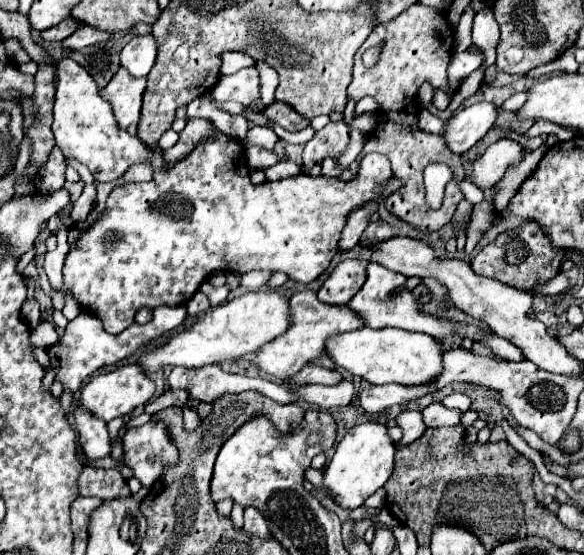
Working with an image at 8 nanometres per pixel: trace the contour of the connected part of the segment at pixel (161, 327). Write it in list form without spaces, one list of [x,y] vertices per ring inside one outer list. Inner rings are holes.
[[[176,305],[176,307],[156,307],[154,309],[154,317],[150,323],[146,325],[138,325],[132,323],[128,329],[124,329],[118,335],[110,335],[104,331],[100,319],[96,319],[96,315],[90,313],[80,313],[74,321],[70,321],[66,325],[66,333],[60,337],[60,342],[48,347],[48,357],[52,359],[52,367],[56,371],[56,379],[62,381],[62,385],[70,391],[78,391],[80,385],[86,381],[86,377],[90,377],[94,371],[106,367],[106,365],[114,365],[122,359],[126,359],[128,355],[132,355],[134,351],[138,351],[140,347],[148,345],[152,339],[174,331],[184,319],[186,319],[186,307],[184,305]]]

